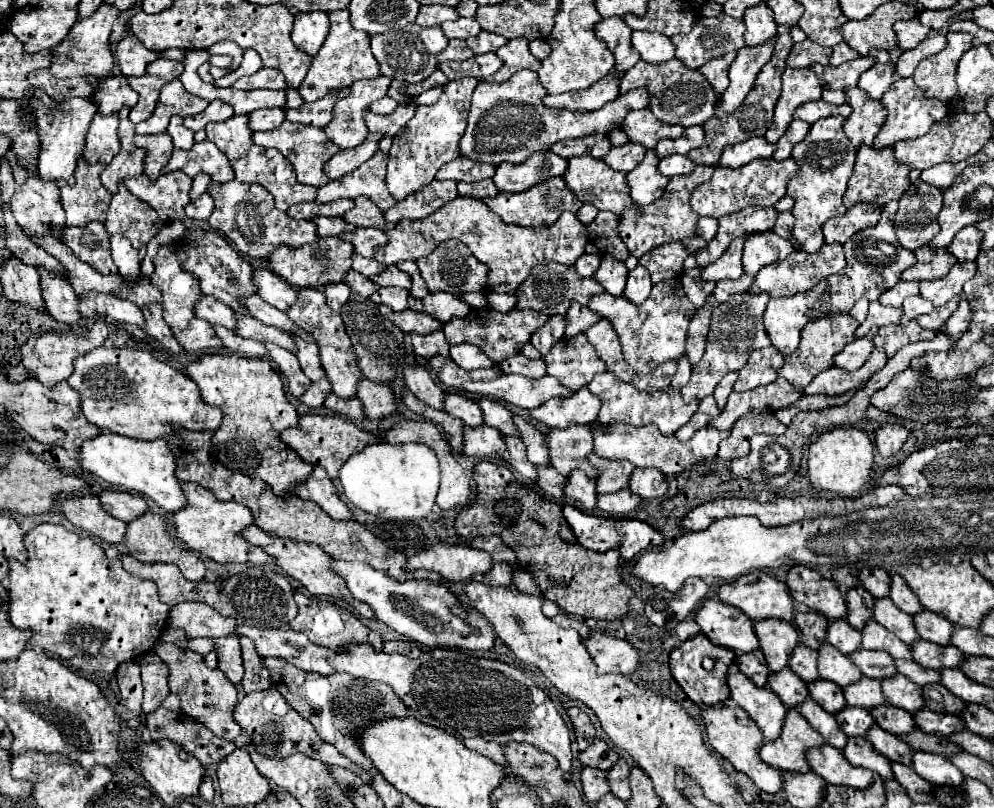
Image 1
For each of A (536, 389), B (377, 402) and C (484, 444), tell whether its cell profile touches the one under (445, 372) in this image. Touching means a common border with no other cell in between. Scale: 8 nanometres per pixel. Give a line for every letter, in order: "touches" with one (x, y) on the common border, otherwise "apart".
A: touches (490, 378)
B: apart
C: apart

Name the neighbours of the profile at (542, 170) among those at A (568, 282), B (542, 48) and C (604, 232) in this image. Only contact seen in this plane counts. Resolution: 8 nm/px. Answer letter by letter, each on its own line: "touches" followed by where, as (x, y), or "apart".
A: apart
B: apart
C: apart

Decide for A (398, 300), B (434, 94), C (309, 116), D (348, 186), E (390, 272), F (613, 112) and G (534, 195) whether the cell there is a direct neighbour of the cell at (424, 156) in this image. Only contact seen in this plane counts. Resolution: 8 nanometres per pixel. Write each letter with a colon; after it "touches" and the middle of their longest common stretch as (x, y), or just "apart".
A: apart
B: touches (436, 102)
C: apart
D: touches (385, 179)
E: apart
F: touches (467, 118)
G: apart

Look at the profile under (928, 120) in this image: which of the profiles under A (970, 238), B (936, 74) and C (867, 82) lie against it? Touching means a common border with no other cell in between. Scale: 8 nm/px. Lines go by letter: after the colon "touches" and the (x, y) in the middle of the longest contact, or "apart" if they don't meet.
A: apart
B: touches (925, 93)
C: touches (886, 90)

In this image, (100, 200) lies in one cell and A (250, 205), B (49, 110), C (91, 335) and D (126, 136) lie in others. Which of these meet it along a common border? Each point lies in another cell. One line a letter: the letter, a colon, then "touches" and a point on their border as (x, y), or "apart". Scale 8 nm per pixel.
A: apart
B: touches (73, 176)
C: apart
D: apart

